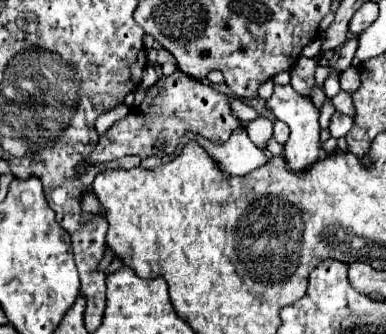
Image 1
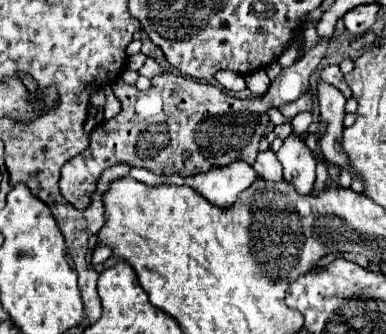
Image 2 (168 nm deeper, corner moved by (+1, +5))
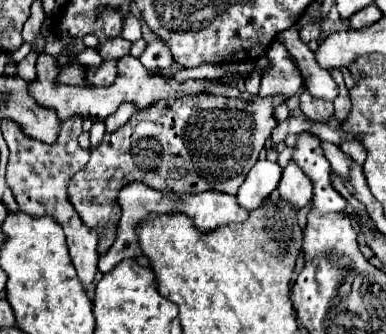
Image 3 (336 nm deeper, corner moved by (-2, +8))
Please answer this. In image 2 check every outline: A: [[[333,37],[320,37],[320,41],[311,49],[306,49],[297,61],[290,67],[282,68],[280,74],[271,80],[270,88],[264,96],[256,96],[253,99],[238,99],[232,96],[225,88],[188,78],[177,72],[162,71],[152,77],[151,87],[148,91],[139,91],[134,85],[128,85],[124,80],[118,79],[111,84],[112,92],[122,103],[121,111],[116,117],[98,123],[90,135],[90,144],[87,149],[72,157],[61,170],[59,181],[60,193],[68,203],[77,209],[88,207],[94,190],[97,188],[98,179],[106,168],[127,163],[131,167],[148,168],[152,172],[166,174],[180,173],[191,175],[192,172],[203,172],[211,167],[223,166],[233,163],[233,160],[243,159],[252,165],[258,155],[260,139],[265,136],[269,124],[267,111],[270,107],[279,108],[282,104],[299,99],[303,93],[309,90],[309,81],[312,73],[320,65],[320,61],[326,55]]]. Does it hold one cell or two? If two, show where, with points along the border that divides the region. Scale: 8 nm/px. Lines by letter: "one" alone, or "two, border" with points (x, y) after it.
A: one

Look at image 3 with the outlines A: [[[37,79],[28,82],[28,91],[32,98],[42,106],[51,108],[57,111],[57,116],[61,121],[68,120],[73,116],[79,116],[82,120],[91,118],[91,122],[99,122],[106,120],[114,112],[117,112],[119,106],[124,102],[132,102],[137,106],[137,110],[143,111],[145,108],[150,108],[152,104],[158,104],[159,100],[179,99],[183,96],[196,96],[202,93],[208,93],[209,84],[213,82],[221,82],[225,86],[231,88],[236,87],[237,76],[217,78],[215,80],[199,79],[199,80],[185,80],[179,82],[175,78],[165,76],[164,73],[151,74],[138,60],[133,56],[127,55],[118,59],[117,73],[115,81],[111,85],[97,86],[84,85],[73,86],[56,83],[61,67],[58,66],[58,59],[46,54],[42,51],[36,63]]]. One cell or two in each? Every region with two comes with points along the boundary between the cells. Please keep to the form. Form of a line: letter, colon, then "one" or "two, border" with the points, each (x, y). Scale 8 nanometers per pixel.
A: one

